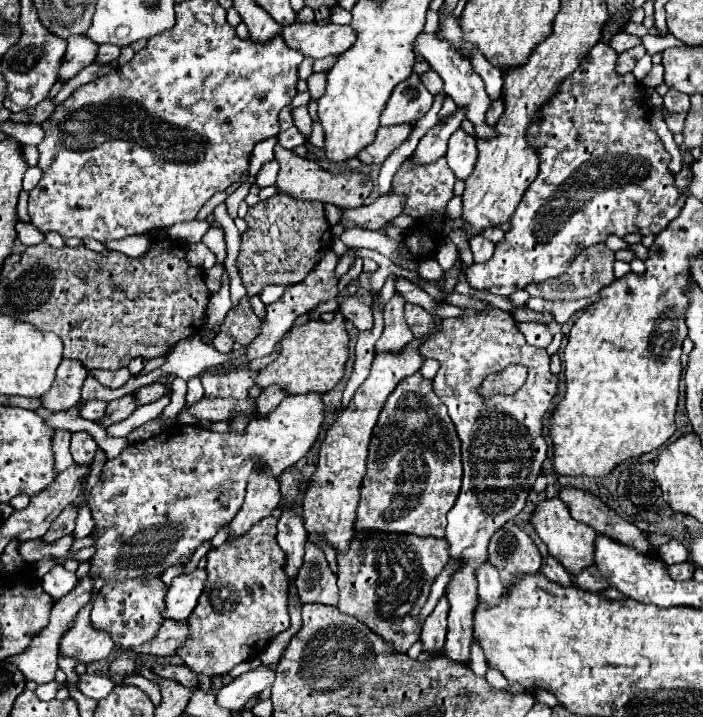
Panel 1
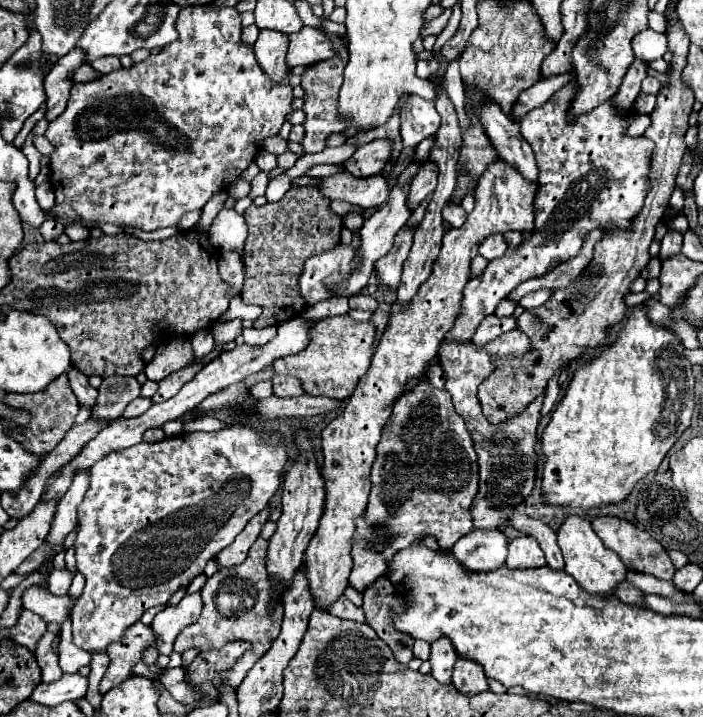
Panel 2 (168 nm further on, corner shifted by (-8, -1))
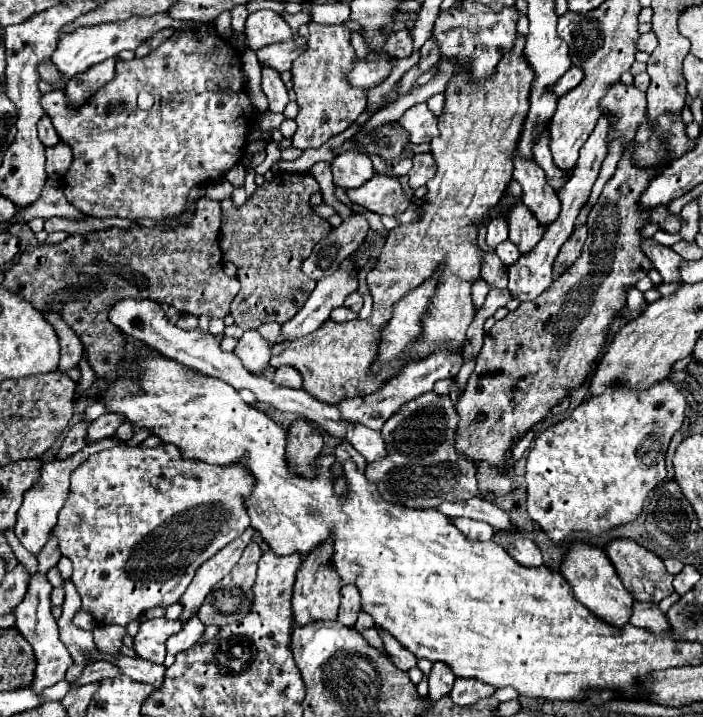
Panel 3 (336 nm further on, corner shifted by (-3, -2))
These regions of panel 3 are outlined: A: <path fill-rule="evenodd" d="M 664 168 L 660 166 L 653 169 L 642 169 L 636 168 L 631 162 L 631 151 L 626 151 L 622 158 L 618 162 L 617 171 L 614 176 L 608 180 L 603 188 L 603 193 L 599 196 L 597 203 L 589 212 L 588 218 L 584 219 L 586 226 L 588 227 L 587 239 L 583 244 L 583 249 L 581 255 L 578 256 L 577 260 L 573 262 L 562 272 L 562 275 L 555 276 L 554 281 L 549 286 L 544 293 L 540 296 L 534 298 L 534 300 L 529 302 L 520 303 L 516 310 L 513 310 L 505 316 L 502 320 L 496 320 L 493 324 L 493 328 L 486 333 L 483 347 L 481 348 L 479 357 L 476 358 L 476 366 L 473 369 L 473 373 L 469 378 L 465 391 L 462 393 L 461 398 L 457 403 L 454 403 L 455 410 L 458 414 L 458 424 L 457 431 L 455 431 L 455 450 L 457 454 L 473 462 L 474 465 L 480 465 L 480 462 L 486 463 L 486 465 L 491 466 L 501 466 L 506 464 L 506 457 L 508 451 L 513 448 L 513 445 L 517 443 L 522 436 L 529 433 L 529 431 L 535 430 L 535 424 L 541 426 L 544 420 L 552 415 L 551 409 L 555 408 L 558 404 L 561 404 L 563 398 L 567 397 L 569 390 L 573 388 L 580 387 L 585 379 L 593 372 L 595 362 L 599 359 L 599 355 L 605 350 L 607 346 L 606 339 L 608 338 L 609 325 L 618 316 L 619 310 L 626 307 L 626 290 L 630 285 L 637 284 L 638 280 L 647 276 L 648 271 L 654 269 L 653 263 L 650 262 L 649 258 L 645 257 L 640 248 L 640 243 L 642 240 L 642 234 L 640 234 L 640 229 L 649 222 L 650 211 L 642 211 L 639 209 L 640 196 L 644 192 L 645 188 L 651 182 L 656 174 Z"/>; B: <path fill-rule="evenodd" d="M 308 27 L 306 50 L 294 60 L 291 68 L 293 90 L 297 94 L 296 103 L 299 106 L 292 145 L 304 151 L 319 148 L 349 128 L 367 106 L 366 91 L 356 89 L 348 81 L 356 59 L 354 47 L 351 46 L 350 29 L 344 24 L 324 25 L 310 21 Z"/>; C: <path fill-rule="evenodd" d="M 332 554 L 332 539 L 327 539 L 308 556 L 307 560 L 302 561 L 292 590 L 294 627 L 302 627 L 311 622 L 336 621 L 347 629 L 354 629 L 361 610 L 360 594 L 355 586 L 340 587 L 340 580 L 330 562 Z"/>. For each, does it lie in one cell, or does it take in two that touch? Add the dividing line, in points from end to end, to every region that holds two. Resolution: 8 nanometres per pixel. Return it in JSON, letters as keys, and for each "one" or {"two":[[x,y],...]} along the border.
{"A":"one","B":"one","C":{"two":[[340,587],[339,604],[336,620]]}}

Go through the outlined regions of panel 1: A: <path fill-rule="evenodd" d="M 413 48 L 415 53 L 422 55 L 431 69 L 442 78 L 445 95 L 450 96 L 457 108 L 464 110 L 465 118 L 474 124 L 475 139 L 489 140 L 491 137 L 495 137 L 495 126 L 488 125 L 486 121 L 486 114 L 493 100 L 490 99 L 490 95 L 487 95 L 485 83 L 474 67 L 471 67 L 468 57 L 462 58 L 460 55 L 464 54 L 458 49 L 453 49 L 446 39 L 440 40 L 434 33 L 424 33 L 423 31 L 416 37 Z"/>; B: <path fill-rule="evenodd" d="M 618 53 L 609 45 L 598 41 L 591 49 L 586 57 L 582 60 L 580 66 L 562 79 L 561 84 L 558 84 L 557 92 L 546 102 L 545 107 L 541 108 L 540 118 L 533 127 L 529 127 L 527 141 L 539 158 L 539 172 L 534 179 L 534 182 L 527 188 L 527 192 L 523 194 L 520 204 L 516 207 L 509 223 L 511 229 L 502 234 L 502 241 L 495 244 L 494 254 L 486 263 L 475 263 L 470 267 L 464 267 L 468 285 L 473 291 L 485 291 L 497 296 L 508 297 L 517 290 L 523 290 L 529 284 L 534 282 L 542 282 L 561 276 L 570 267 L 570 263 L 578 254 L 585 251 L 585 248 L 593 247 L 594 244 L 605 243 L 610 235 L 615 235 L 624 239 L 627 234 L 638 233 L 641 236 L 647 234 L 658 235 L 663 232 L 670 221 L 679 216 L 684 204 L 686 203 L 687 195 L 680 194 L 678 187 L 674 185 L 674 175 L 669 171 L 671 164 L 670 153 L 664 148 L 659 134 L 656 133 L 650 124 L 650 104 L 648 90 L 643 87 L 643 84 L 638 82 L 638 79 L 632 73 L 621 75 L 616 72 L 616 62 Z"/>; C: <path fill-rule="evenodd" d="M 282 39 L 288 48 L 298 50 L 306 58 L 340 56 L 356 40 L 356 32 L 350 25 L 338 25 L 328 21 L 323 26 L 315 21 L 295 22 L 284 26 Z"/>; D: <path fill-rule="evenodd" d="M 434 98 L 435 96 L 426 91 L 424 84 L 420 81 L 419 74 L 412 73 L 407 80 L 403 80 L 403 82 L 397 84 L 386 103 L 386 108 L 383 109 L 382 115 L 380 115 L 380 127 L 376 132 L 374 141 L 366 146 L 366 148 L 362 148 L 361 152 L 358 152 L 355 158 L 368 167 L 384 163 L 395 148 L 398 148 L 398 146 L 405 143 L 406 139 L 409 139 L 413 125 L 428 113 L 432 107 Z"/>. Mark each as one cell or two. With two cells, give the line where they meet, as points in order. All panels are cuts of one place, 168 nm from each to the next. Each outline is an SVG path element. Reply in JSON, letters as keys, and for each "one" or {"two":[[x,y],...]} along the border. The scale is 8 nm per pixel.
{"A":"one","B":"one","C":"one","D":{"two":[[412,125],[409,123],[397,123],[380,127]]}}

